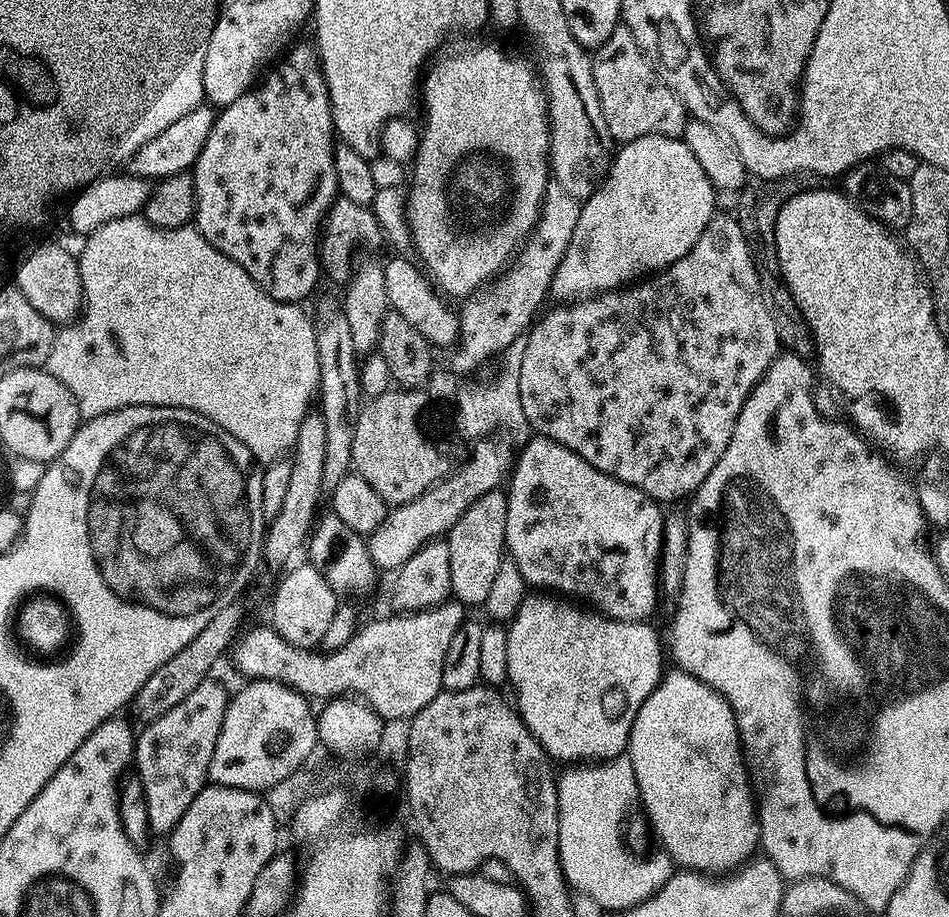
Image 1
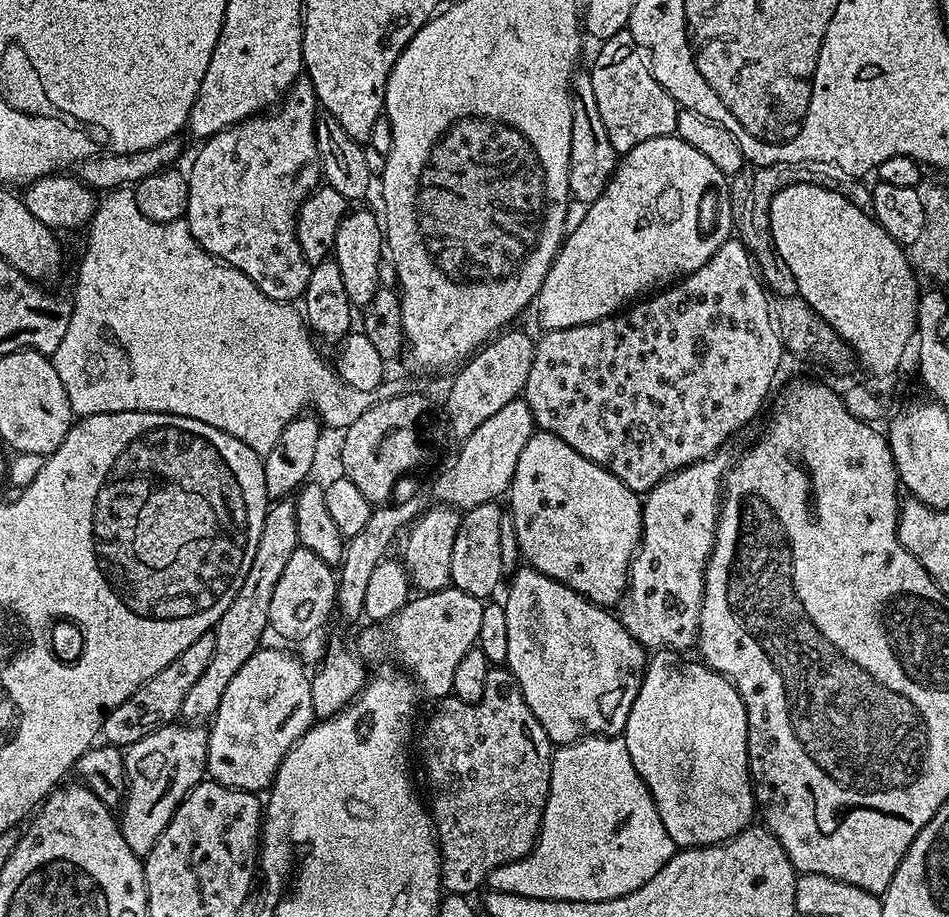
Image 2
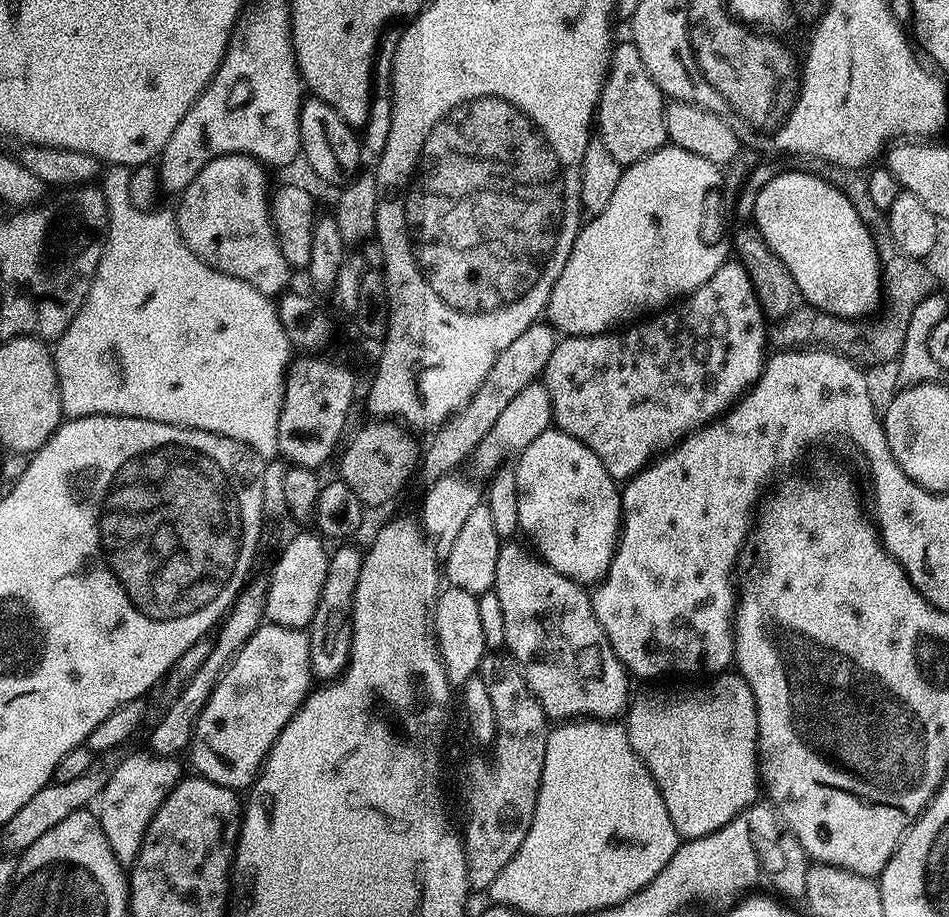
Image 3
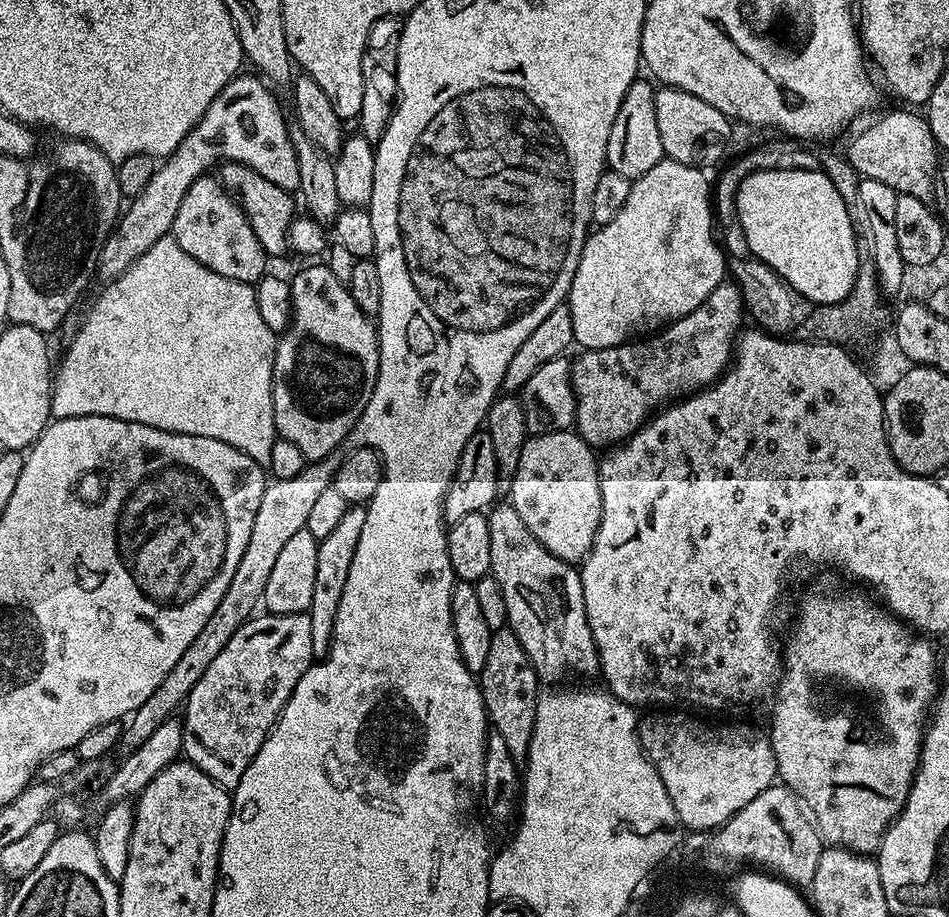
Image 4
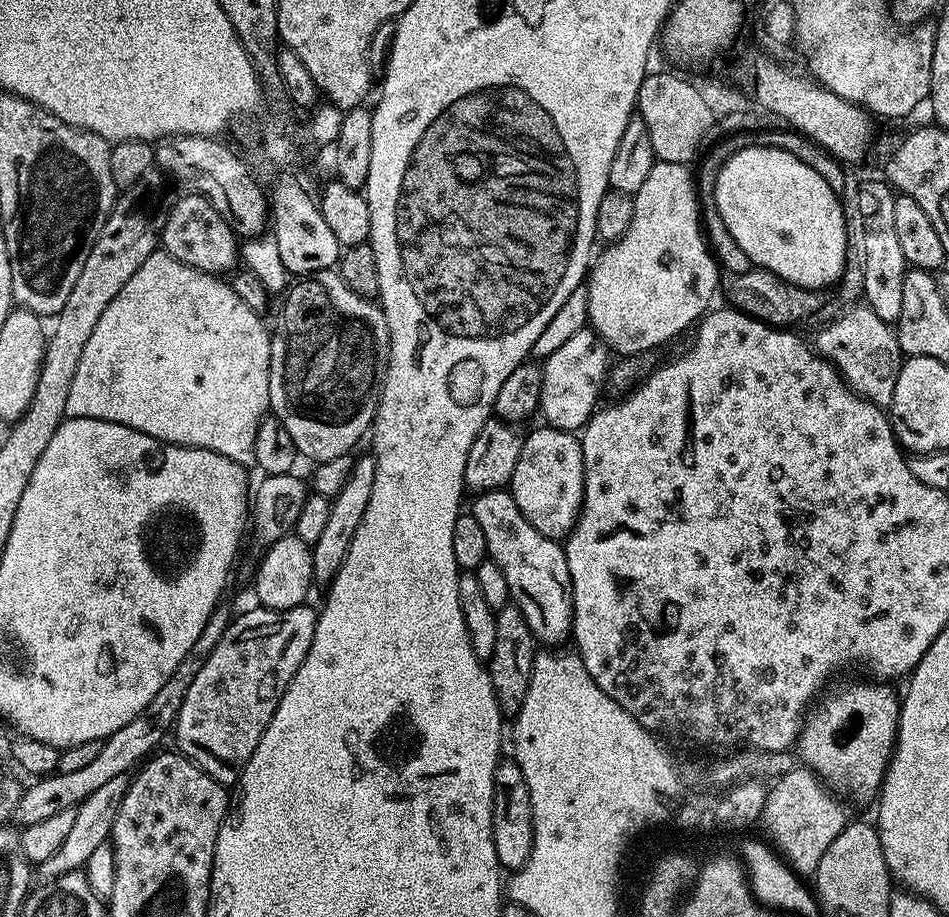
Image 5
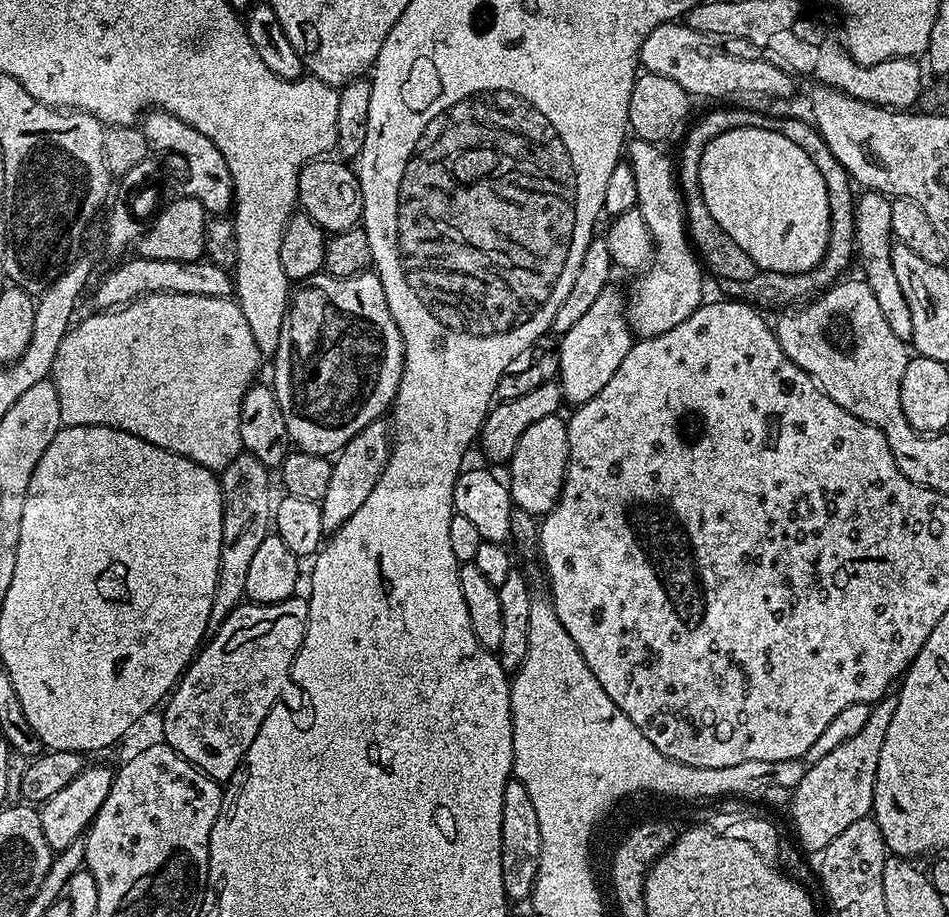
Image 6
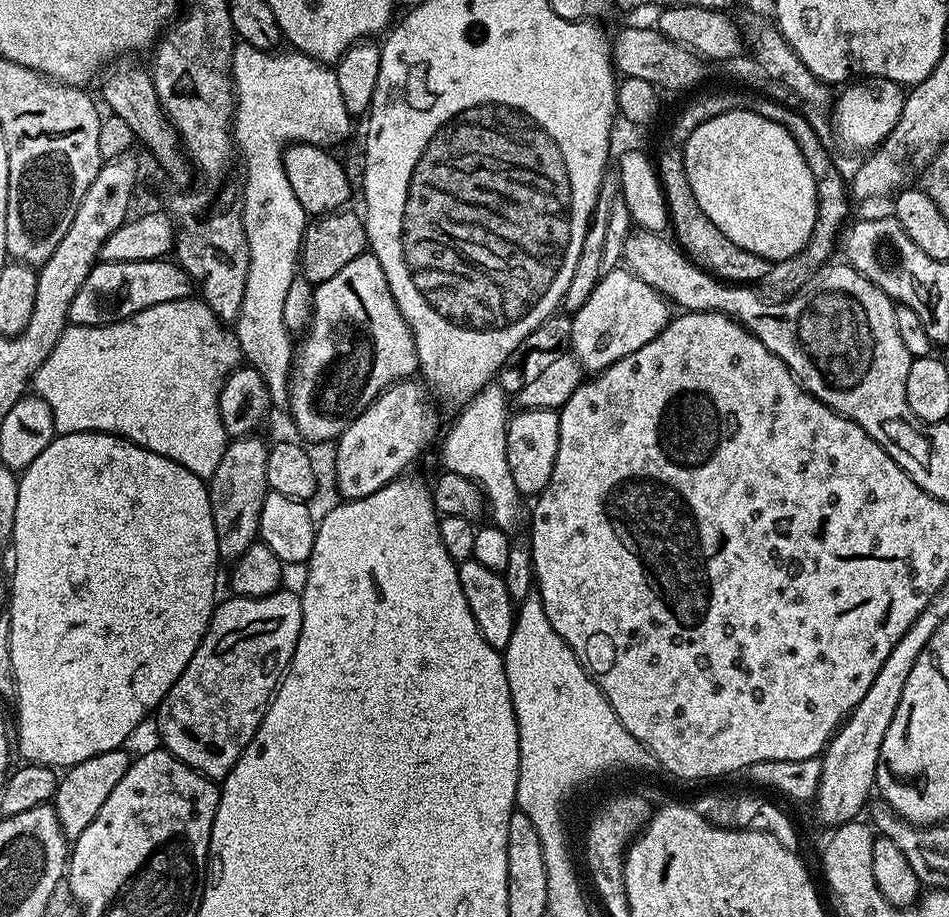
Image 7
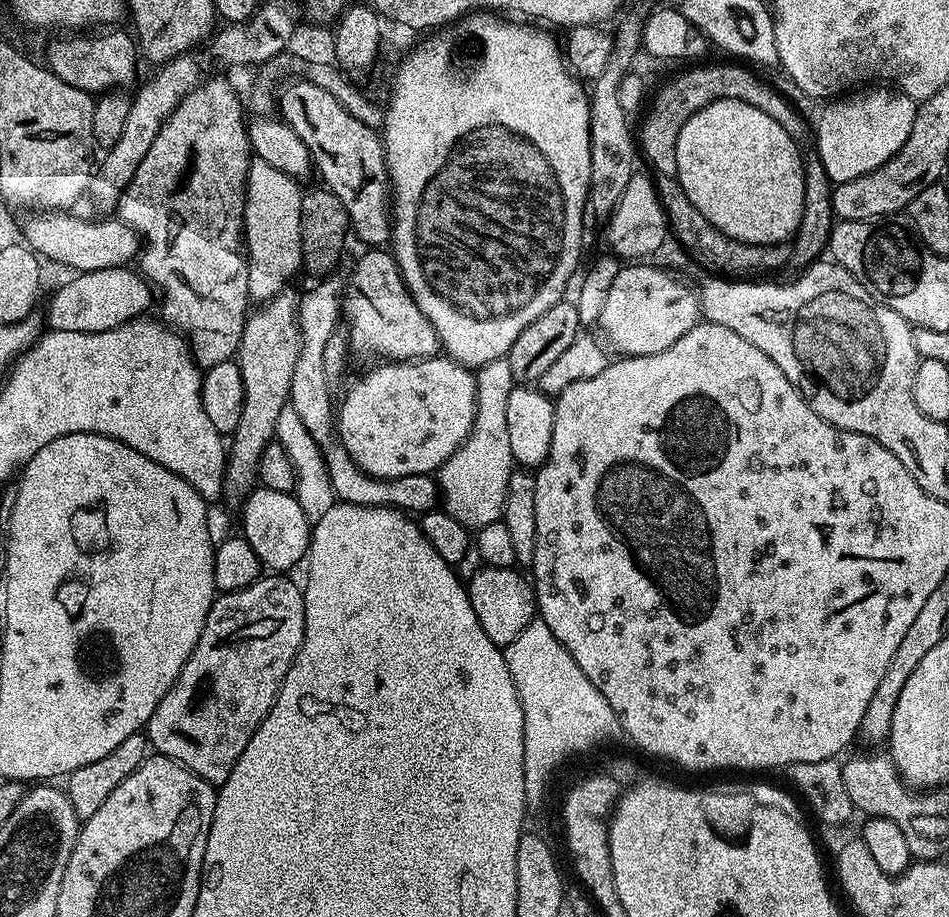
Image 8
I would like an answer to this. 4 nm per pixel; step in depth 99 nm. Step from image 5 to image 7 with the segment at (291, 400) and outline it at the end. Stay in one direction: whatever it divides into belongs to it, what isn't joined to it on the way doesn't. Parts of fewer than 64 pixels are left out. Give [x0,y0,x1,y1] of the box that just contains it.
[288,250,420,441]

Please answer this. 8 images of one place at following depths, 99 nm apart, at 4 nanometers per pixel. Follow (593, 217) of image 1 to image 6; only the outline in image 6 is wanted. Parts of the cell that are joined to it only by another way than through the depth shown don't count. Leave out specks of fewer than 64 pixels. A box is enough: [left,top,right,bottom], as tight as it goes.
[626,139,705,338]

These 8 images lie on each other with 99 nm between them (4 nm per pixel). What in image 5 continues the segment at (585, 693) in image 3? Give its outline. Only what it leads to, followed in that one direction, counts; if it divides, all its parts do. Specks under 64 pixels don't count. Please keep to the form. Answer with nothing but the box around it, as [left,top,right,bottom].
[470,488,572,645]

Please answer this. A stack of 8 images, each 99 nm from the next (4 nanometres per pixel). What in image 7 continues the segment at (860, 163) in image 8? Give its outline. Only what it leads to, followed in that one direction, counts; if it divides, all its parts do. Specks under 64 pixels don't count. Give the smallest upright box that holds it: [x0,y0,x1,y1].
[834,76,905,153]

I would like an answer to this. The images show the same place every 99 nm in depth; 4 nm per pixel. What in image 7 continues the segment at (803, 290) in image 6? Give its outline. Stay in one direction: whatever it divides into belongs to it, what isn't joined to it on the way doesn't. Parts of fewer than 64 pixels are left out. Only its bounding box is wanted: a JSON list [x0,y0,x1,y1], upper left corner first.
[766,110,850,294]

